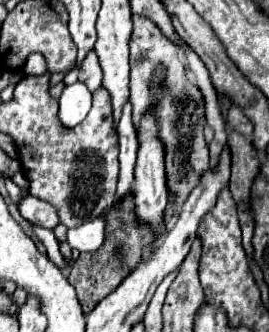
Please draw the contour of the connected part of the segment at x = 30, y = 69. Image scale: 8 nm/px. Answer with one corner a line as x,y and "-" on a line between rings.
33,53
33,55
27,59
25,67
23,67
23,73
25,73
25,75
43,75
45,71
47,71
45,59
43,59
39,53

